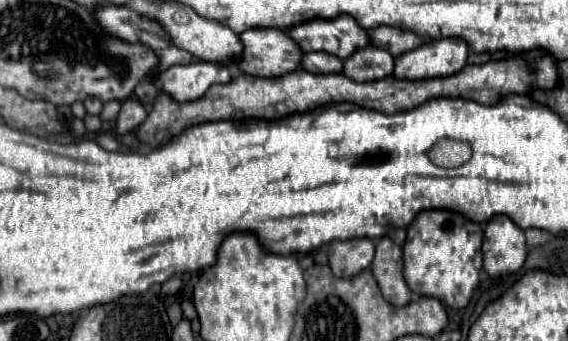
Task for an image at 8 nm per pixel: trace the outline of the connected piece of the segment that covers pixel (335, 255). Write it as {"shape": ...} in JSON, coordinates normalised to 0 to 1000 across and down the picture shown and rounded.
{"shape":[[[650,698],[586,704],[579,716],[579,780],[593,815],[618,815],[653,780],[660,721]]]}

